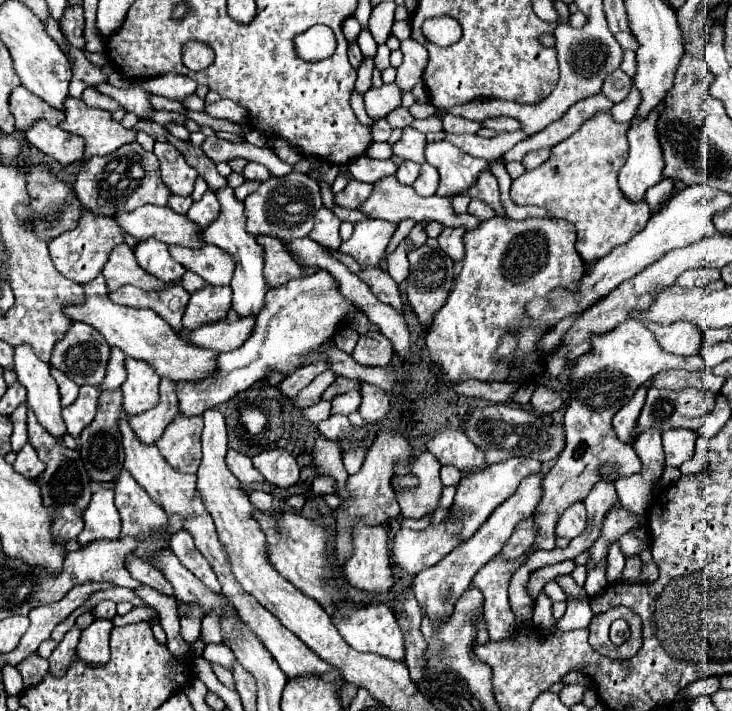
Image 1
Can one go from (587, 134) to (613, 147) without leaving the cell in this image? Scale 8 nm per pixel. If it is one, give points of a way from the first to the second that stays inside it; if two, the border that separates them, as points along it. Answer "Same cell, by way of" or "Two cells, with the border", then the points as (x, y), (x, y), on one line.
Same cell, by way of (601, 141)

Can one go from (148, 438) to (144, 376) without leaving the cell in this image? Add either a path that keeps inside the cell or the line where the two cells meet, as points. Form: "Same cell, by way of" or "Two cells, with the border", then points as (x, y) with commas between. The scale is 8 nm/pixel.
Two cells, with the border (128, 415), (142, 414), (147, 410), (151, 410), (151, 408), (154, 408), (156, 406), (156, 403), (160, 402), (160, 381), (162, 379)

